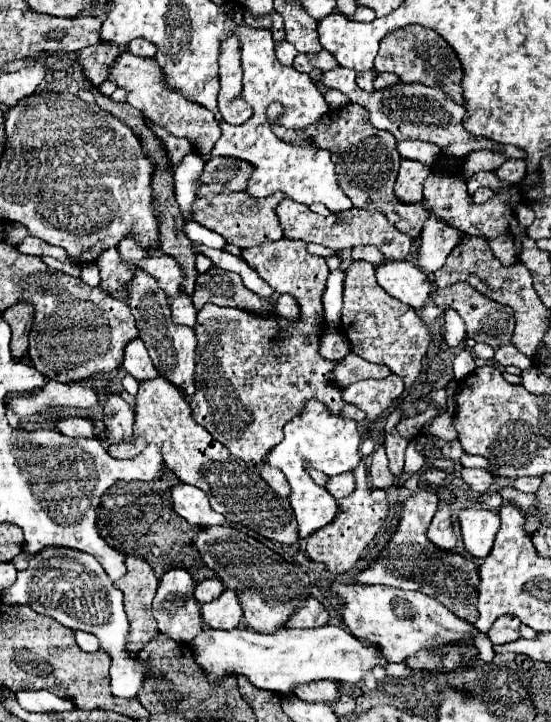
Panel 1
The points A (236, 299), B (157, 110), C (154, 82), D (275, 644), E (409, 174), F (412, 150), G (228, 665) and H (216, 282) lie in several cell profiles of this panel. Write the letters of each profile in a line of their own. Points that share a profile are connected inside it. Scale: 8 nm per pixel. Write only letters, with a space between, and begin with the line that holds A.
A H
B C
D G
E
F

